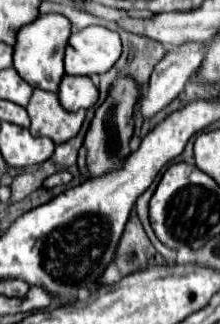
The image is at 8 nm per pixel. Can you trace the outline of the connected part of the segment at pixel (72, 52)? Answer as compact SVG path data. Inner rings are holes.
M88 26L70 36L66 48L66 74L92 76L108 72L120 58L120 36L104 26Z

